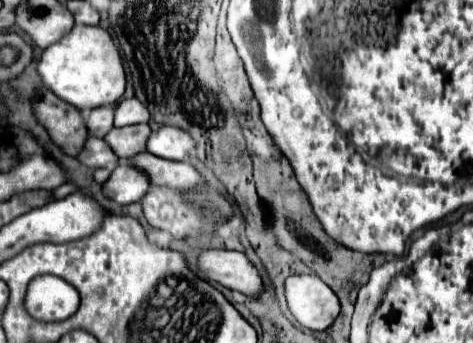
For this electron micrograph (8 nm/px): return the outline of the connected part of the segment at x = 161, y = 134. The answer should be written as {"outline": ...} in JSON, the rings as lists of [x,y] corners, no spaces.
{"outline":[[[160,127],[148,139],[148,151],[156,157],[164,157],[170,161],[182,161],[196,147],[196,141],[188,137],[182,129],[176,127]]]}

